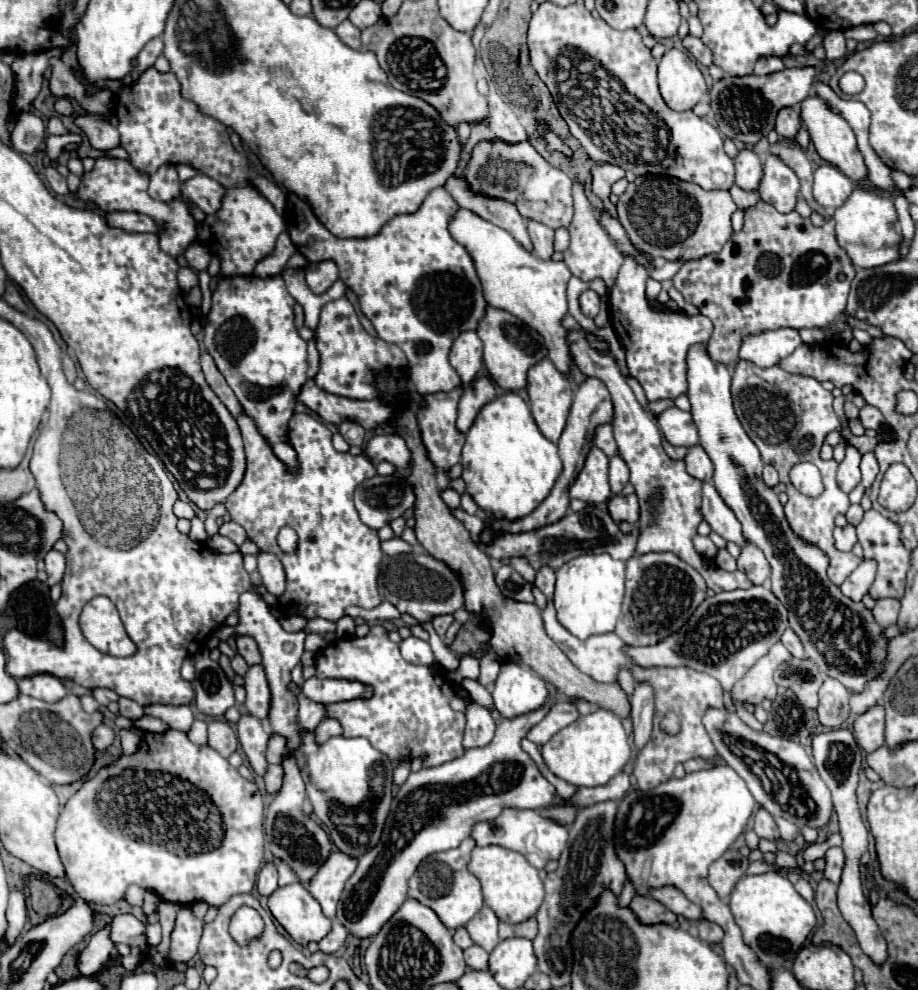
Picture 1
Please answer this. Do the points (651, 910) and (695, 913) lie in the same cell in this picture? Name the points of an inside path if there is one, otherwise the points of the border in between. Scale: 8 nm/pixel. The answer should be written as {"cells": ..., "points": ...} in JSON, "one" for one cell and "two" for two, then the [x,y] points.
{"cells":"two","points":[[647,895],[651,898],[654,898],[655,900],[658,900],[660,903],[663,903],[670,911],[673,911],[677,916]]}

